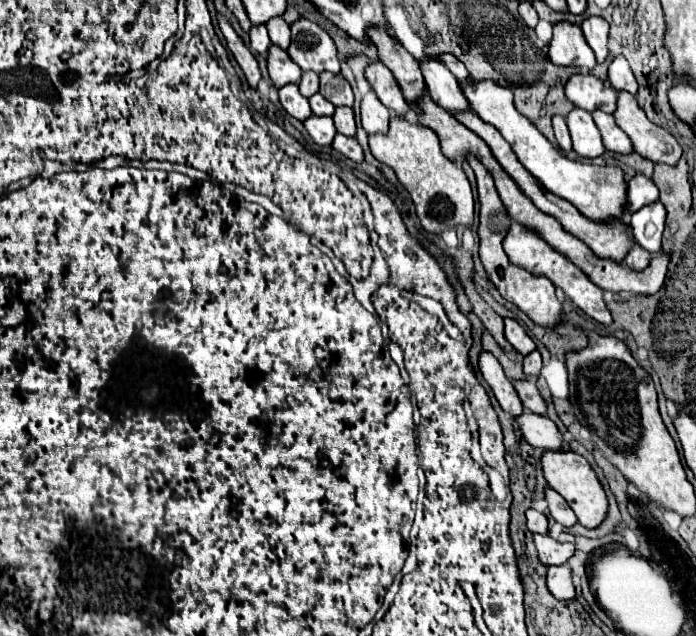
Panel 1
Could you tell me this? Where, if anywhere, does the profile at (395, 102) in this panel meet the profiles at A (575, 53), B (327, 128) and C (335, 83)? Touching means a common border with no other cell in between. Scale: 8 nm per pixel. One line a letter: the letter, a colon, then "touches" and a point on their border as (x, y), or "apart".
A: apart
B: apart
C: apart

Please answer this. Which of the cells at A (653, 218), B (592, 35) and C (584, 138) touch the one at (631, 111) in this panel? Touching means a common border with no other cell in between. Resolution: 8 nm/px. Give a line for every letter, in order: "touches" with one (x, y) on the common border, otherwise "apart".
A: apart
B: apart
C: apart

